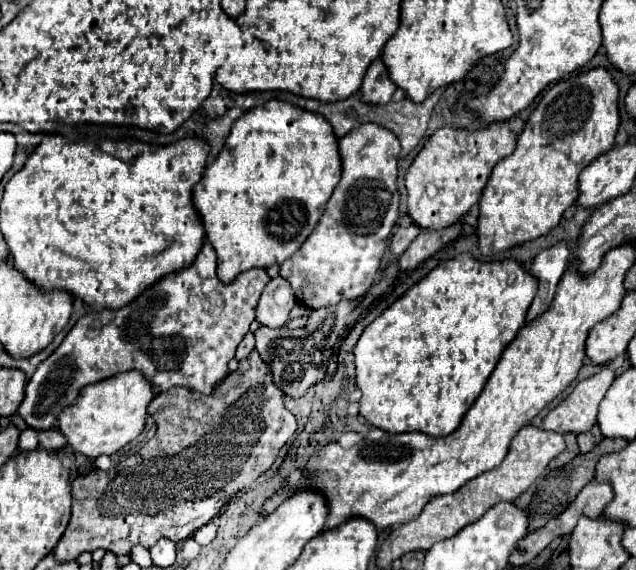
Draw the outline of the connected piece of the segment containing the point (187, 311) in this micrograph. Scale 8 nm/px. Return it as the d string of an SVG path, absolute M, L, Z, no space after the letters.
M206 242L190 266L162 276L128 306L118 310L104 308L102 312L90 312L82 316L62 340L62 344L54 350L54 354L50 354L36 368L26 386L26 398L20 404L18 414L26 420L30 428L54 428L60 410L70 406L84 386L126 370L140 370L158 390L186 386L190 390L210 394L214 386L228 376L228 362L234 358L238 344L248 332L254 320L254 308L268 282L270 276L264 268L248 270L230 284L220 282L216 276L214 248L210 242Z

